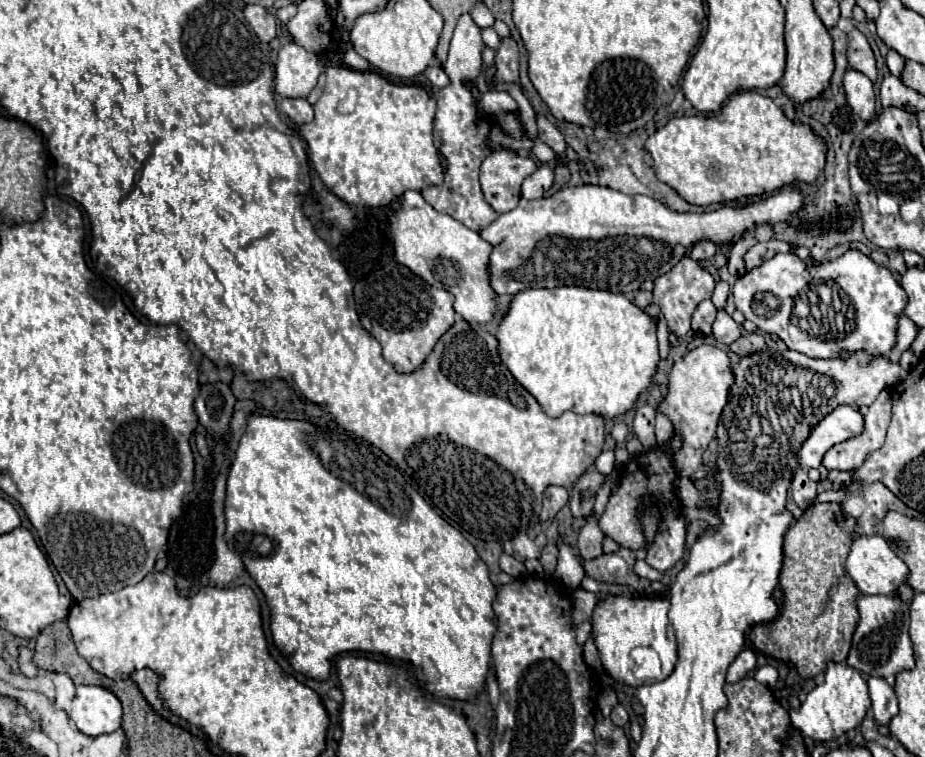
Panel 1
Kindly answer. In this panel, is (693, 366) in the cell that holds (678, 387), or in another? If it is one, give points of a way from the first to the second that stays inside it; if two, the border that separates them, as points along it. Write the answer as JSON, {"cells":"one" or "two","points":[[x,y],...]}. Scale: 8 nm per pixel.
{"cells":"one","points":[[689,380]]}

